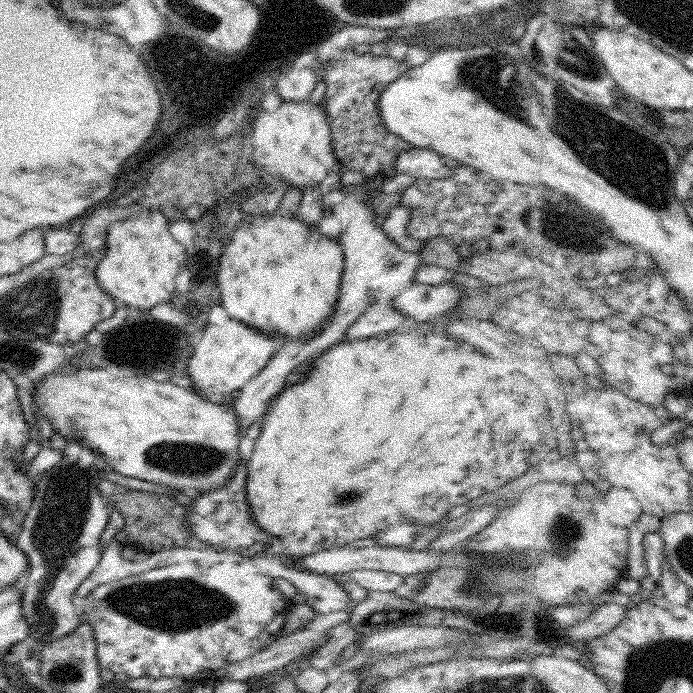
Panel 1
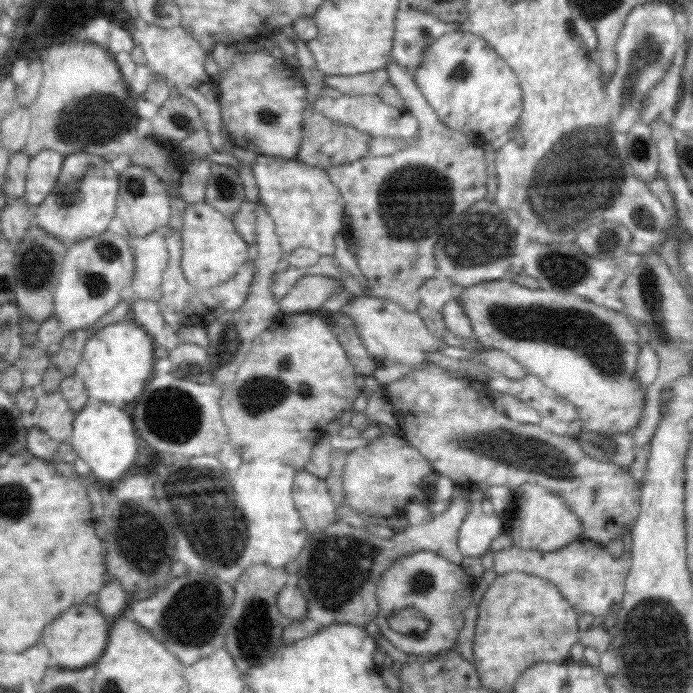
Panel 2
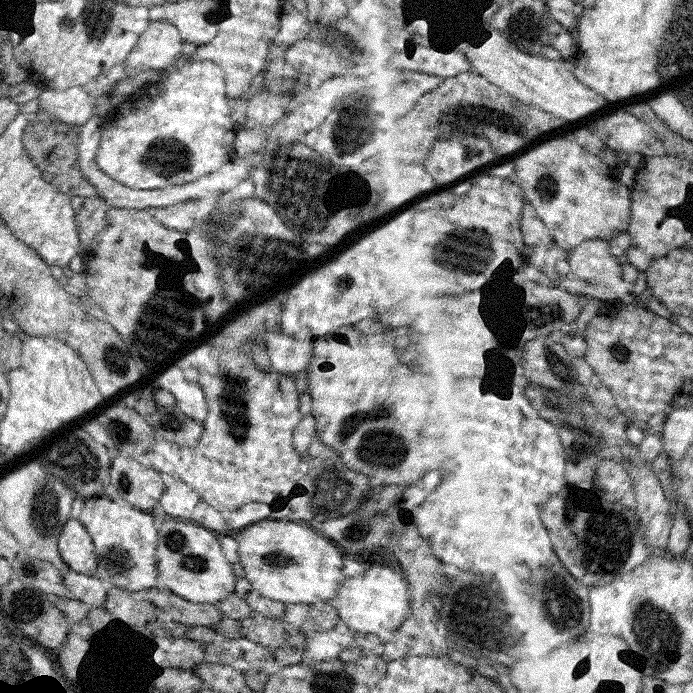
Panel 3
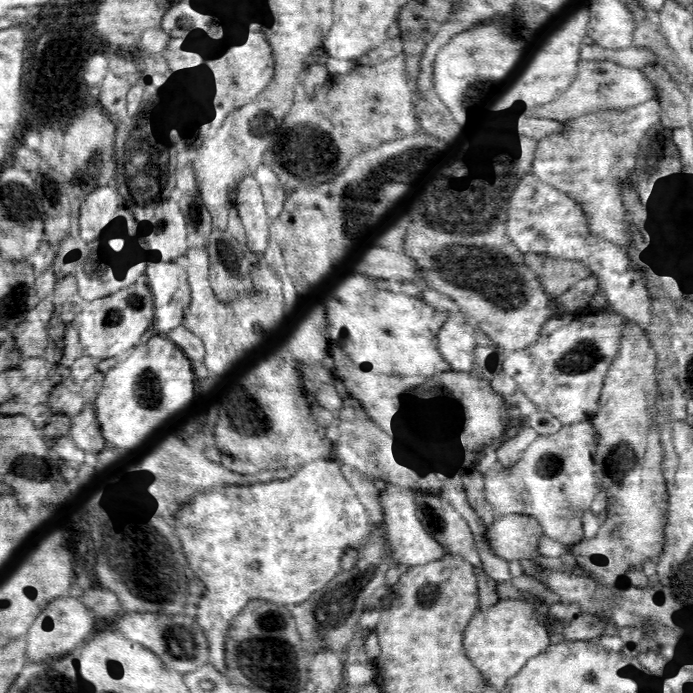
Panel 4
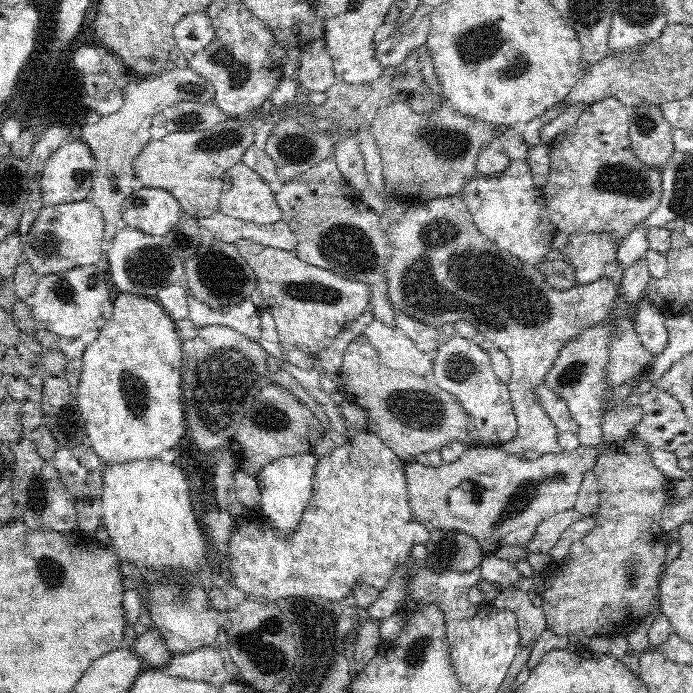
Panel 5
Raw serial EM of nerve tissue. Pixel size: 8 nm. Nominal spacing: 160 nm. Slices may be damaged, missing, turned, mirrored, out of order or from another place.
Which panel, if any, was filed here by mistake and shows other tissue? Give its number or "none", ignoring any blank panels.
1

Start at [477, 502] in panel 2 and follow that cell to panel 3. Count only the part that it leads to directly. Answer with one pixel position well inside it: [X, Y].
[596, 273]

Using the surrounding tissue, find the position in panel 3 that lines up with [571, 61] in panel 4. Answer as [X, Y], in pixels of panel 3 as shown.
[207, 52]

